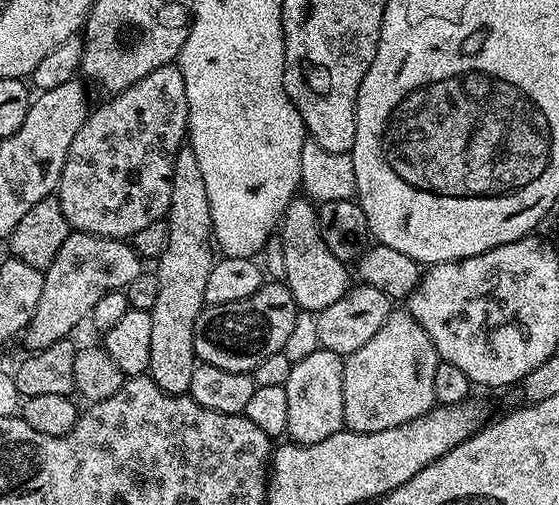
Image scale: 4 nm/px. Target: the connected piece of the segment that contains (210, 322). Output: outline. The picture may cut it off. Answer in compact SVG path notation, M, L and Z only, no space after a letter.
M265 283L254 295L234 303L208 305L194 323L194 351L203 364L222 367L222 371L252 373L275 353L281 352L294 328L298 312L296 300L287 284Z

